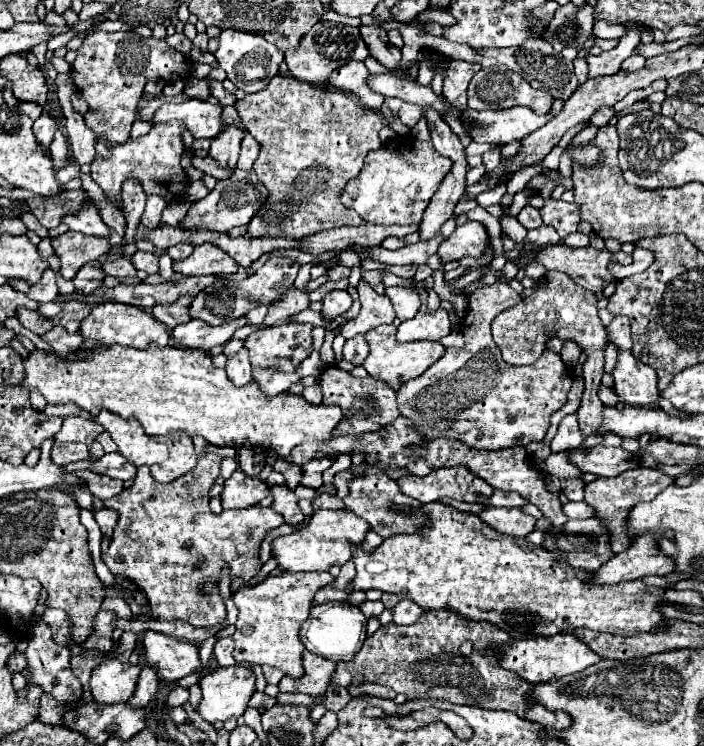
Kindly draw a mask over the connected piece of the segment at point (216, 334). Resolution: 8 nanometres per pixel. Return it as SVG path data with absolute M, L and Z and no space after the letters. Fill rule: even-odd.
M246 317L240 319L228 319L228 323L222 323L218 327L212 327L200 319L192 319L184 325L178 325L172 331L172 341L178 347L186 347L186 349L202 349L202 351L210 351L216 345L224 345L226 341L232 339L234 331L248 325Z

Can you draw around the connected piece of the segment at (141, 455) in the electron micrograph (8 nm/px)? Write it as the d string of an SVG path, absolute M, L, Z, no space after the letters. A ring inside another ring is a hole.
M100 411L96 423L100 423L110 433L112 441L120 449L120 455L124 455L136 467L150 467L154 463L162 463L164 459L168 459L168 447L164 443L150 439L140 427L138 419L122 419L116 413Z

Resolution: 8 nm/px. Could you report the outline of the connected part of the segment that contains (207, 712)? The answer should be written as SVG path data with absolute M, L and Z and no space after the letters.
M218 667L212 673L206 673L200 679L200 687L202 687L202 703L200 703L200 715L208 721L226 721L230 717L240 717L244 715L248 701L252 697L252 693L256 691L256 677L252 671L248 671L246 667Z

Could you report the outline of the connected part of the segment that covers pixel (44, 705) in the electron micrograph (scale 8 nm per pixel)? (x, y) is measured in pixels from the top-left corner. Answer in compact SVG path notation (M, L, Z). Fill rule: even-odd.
M42 695L40 697L40 715L38 715L38 721L44 721L44 723L58 723L60 725L60 717L68 711L68 709L74 709L76 705L62 705L58 703L56 699L52 699L50 695Z

